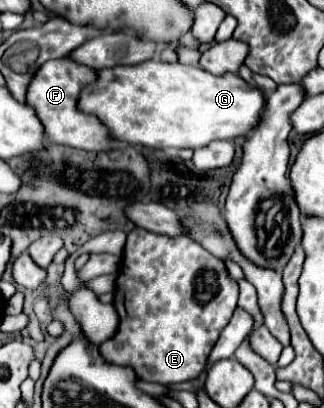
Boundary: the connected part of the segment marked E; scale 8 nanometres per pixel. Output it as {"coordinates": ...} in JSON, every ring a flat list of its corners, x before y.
{"coordinates":[[134,228,130,234,128,234,128,240,126,240,126,248,124,248,124,262,122,262,122,268,120,268,120,276,116,280,116,296,114,296,114,308,120,316,120,326,118,326,118,332,108,338,106,344,100,346,102,354,106,360,114,362,114,364,122,364,122,366,132,366,138,374,138,378,146,380,146,382,158,382,158,384,178,384,178,382,188,382,188,380,194,380,202,374,202,370,206,368,206,362,208,362,208,356,220,336,220,332,224,330,224,326,230,322,232,318,232,312,236,308,236,300,238,300,238,284,230,278,228,270,226,270,226,264,222,260,218,260,216,256,208,254,208,250,204,250,202,246,198,246,196,242,192,242,190,238,186,236,176,236,176,238,170,238,170,236,164,236,164,234,154,234,154,232,148,232,144,228]]}

